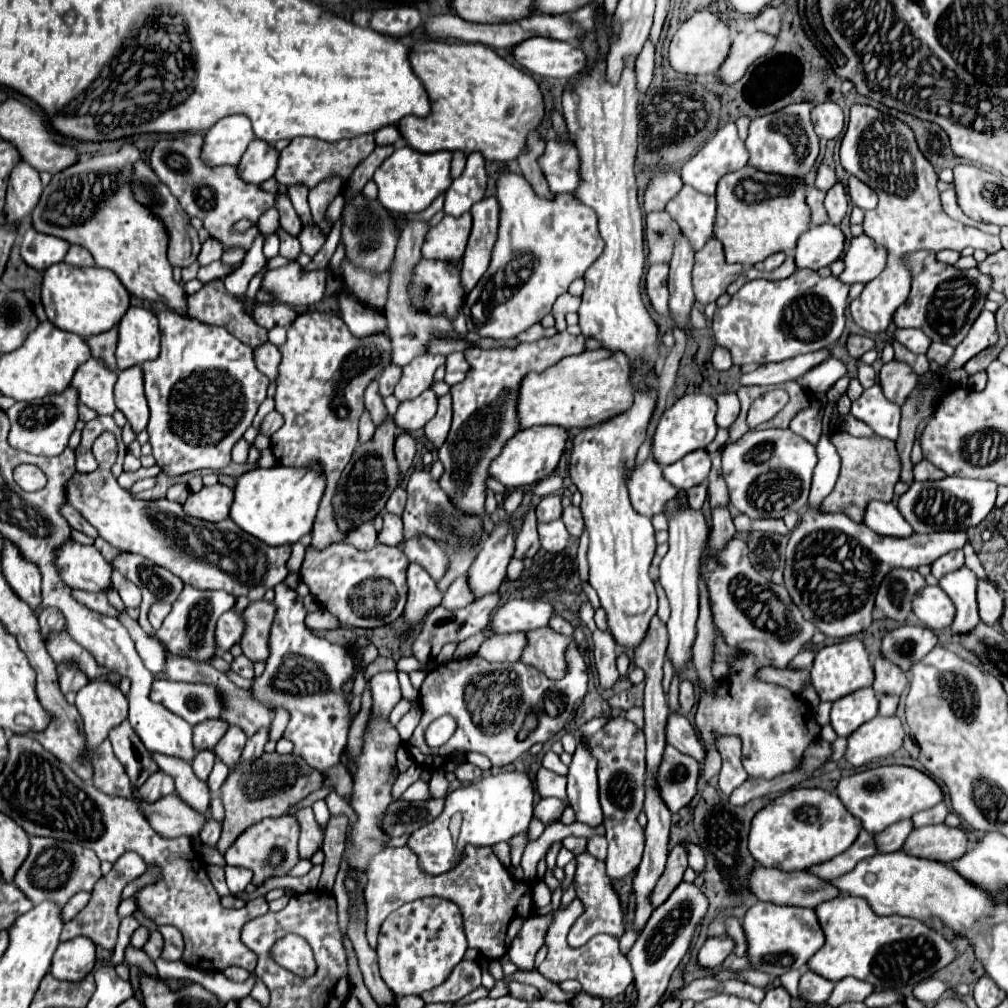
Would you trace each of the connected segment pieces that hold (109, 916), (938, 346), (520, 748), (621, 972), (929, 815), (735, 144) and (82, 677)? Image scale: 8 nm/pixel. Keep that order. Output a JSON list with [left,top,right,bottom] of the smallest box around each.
[[61,851,147,951],[927,343,953,365],[407,643,587,769],[543,899,633,997],[911,803,949,827],[681,123,747,195],[57,663,89,693]]

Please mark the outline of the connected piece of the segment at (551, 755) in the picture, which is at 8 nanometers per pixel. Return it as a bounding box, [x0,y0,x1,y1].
[543,751,568,776]

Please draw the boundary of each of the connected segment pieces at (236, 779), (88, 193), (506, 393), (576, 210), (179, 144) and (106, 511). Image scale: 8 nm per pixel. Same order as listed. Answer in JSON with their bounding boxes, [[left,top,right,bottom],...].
[[219,751,351,853],[31,143,191,317],[439,331,585,515],[463,173,603,339],[151,133,275,251],[67,433,291,601]]

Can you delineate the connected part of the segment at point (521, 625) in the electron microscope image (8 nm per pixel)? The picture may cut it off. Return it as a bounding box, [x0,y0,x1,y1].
[491,599,555,633]

